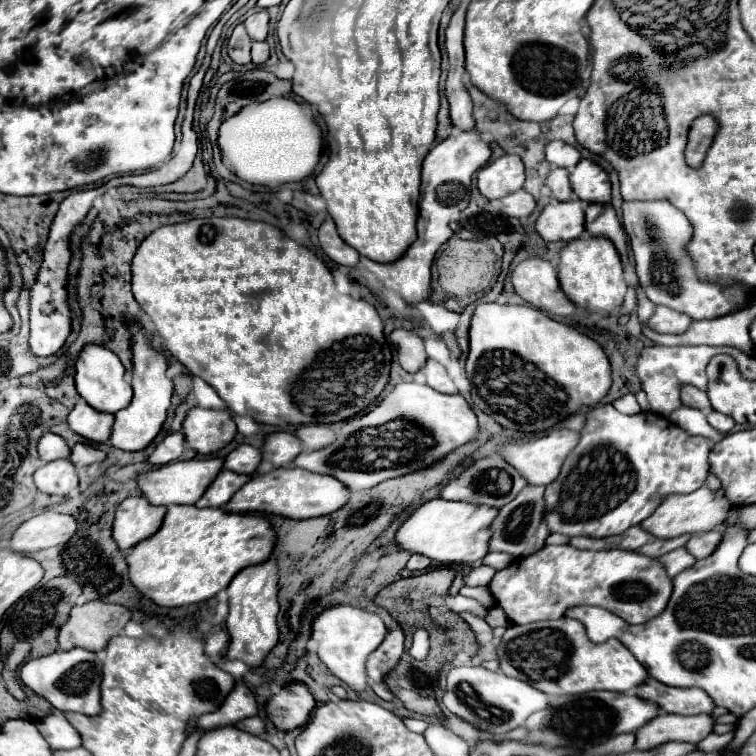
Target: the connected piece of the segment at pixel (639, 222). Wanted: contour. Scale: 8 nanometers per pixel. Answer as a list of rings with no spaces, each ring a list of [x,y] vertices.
[[[643,200],[623,202],[623,228],[631,238],[631,246],[637,260],[639,286],[653,304],[669,306],[677,312],[689,314],[693,320],[717,318],[729,312],[745,310],[751,306],[749,288],[743,284],[711,284],[697,276],[695,262],[687,252],[687,244],[693,236],[693,226],[687,216],[667,200]]]

